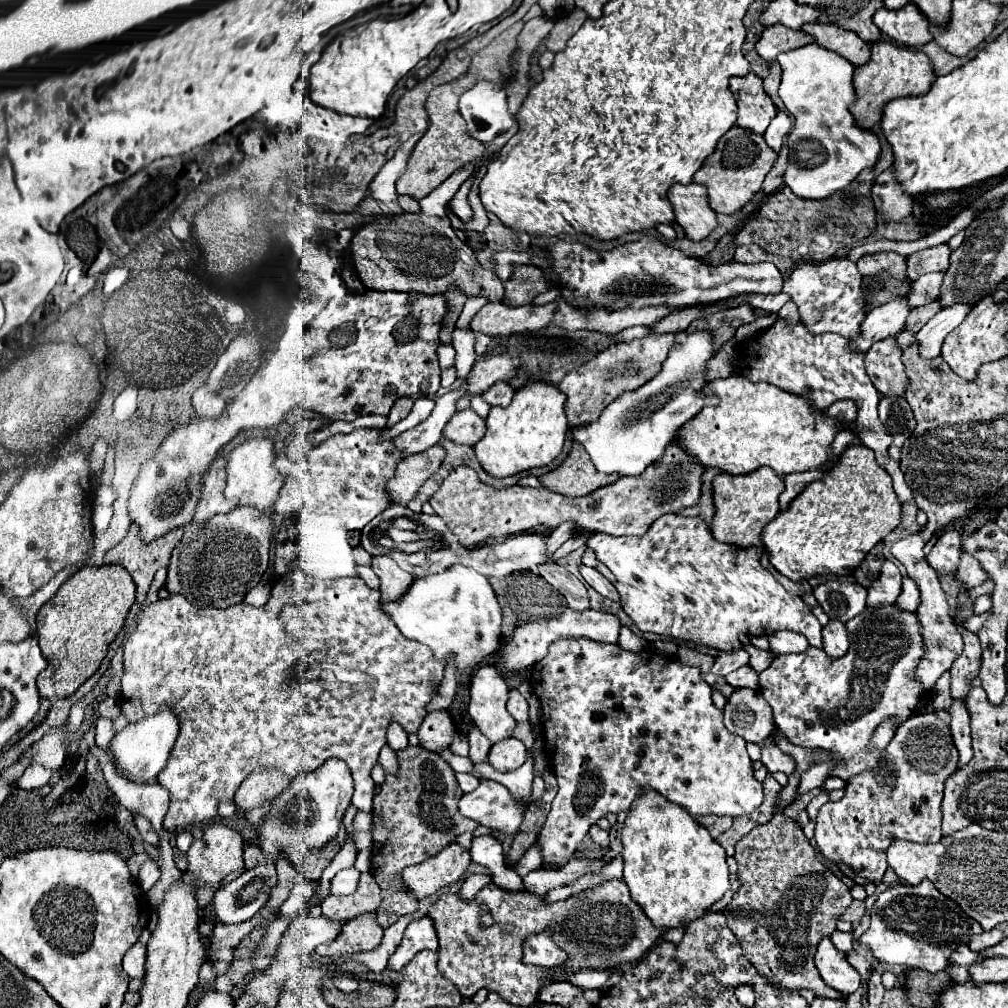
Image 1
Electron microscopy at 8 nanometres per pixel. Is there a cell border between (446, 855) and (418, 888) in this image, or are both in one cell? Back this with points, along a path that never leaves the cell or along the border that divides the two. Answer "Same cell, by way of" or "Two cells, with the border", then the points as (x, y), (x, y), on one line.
Same cell, by way of (434, 874)

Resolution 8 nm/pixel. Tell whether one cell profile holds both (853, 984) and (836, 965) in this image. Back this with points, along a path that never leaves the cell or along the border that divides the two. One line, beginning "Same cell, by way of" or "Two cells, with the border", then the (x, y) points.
Same cell, by way of (845, 979)

